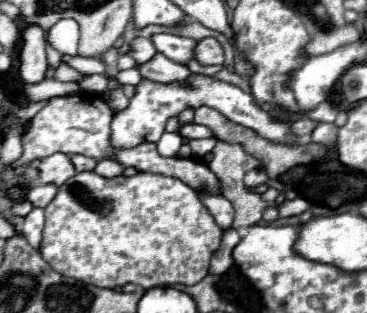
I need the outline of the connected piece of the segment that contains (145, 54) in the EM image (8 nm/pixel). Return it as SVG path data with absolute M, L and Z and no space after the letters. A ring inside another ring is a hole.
M135 37L135 39L131 41L129 55L131 55L137 63L149 61L155 53L157 53L157 51L155 51L155 47L153 47L153 43L151 43L149 39L145 39L145 37Z

